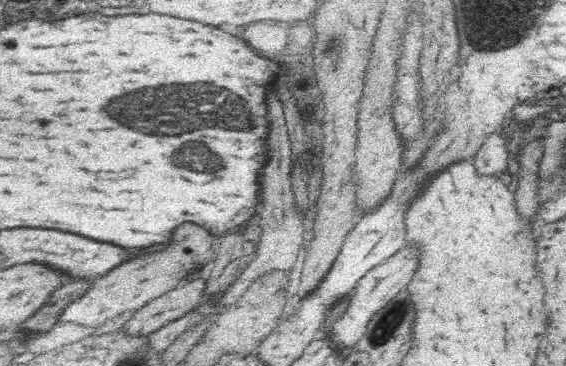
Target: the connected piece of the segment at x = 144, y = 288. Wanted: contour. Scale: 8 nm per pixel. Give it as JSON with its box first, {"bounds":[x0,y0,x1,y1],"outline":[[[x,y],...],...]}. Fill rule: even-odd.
{"bounds":[57,224,213,328],"outline":[[[183,224],[181,228],[177,228],[171,246],[165,252],[141,256],[133,262],[121,264],[107,276],[99,278],[97,282],[91,284],[91,288],[83,296],[69,302],[67,308],[63,308],[59,312],[57,322],[73,322],[79,326],[93,328],[121,312],[137,311],[145,307],[154,298],[180,286],[187,272],[194,271],[197,264],[199,267],[209,267],[211,262],[207,262],[207,260],[211,260],[211,256],[213,256],[211,242],[213,242],[211,236],[203,228],[197,228],[195,224]],[[203,262],[207,262],[207,264],[203,264]]]}

